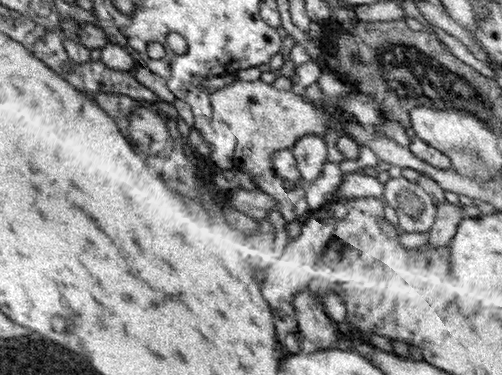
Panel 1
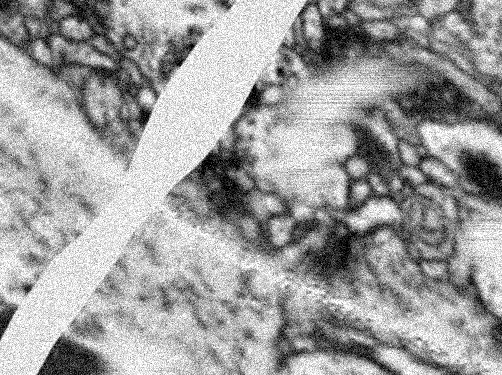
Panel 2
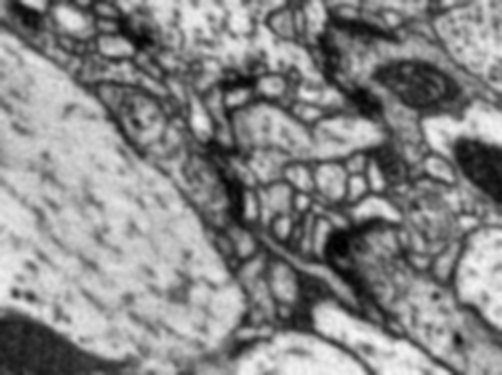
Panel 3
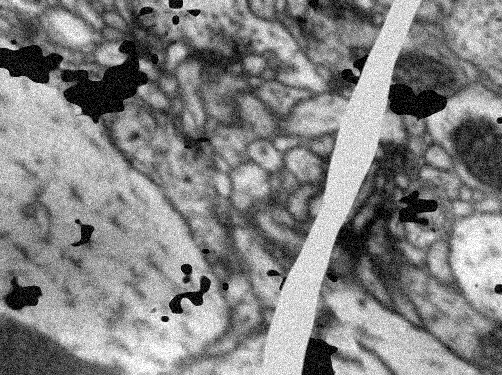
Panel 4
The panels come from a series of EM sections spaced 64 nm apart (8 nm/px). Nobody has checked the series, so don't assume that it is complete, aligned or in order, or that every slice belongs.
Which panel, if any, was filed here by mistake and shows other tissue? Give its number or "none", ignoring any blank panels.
none

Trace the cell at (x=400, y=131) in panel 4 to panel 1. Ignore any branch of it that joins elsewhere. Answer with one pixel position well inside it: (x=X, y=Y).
(x=252, y=121)

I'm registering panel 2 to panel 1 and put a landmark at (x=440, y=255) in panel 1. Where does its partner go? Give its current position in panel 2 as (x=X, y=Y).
(x=471, y=284)

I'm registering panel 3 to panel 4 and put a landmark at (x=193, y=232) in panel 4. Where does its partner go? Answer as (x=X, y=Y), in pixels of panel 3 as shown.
(x=207, y=226)

